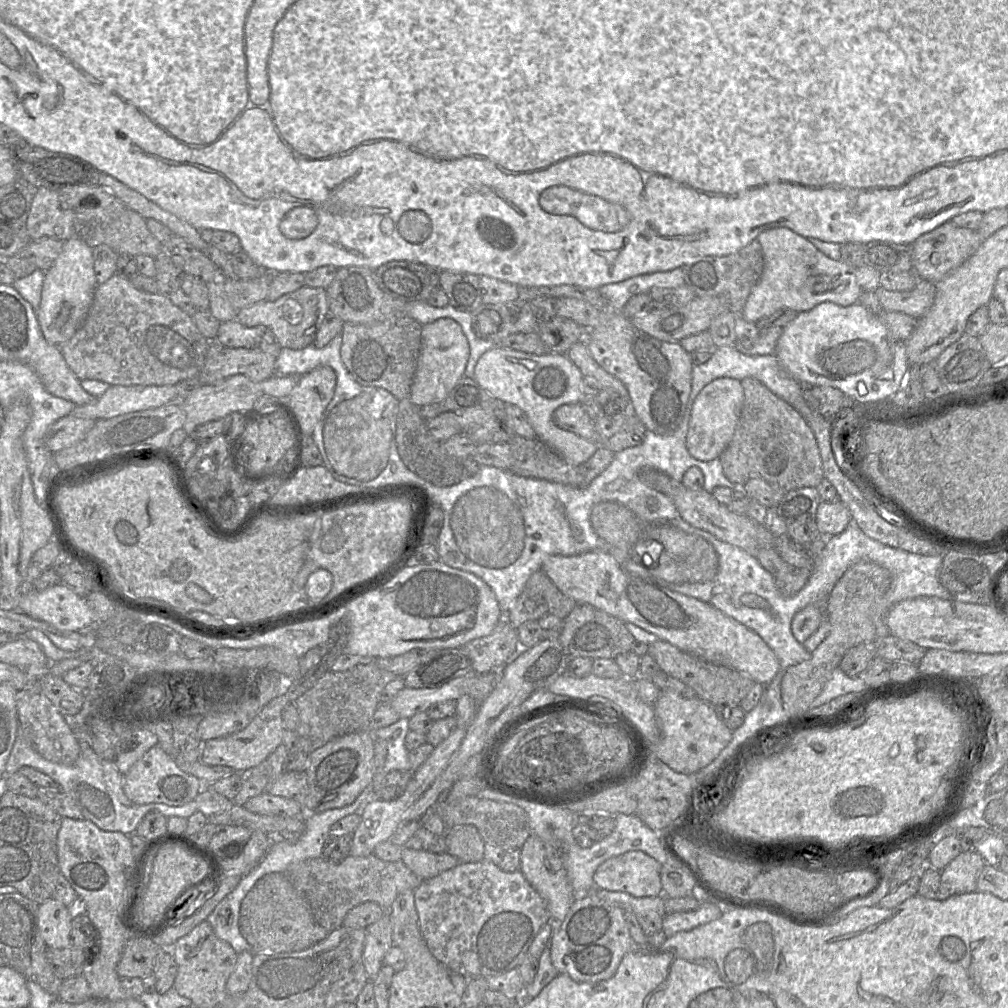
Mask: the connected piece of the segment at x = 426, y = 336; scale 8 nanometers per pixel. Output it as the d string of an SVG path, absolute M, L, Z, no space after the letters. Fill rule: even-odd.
M440 318L423 325L421 350L410 391L411 402L416 406L442 403L464 376L469 356L469 342L458 322L451 318Z

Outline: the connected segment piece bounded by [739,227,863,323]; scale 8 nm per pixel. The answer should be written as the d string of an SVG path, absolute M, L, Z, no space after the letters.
M787 227L767 229L756 240L763 249L763 271L740 312L739 316L745 321L755 323L783 308L800 313L811 310L822 302L840 306L858 302L863 290L856 281L857 267L829 258L807 238Z

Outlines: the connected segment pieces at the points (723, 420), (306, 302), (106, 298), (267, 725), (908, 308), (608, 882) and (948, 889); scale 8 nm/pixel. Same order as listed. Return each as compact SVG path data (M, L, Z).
M717 378L702 388L694 400L686 436L686 447L693 458L700 461L719 458L733 437L743 401L741 382L734 378Z
M305 285L282 295L275 301L266 299L239 310L236 320L246 327L266 327L272 332L280 347L298 350L313 344L316 333L328 311L326 289Z
M115 273L105 283L96 286L94 298L83 325L66 343L59 346L59 348L67 366L80 381L97 380L107 383L110 386L175 386L179 382L198 376L209 349L209 340L200 333L192 317L175 306L168 296L161 293L148 294L139 291L128 279Z
M283 687L274 699L264 704L252 715L251 721L245 729L206 741L200 761L208 766L227 766L239 773L258 766L282 744L285 731L282 723L282 710L286 705L294 702L295 695L292 690Z
M919 280L909 291L889 291L879 286L874 292L883 311L901 312L918 319L933 305L936 286L931 281Z
M629 851L601 863L593 875L597 888L628 893L634 897L655 897L662 895L660 878L662 864L642 851Z
M977 851L961 852L940 871L936 899L945 900L952 895L977 891L977 879L984 865L985 861Z

